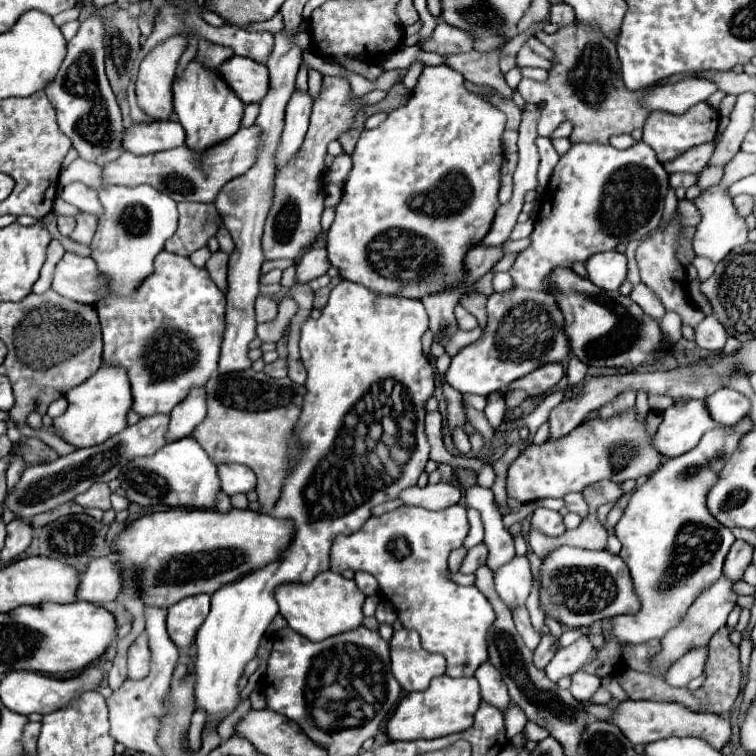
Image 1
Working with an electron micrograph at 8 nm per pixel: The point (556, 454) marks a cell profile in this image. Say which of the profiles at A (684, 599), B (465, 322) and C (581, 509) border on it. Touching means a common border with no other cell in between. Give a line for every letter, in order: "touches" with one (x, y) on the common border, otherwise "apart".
A: touches (652, 472)
B: apart
C: touches (571, 492)

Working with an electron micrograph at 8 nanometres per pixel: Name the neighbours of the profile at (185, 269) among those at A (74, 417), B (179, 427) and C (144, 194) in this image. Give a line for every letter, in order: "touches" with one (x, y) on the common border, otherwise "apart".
A: touches (126, 375)
B: touches (185, 397)
C: touches (142, 280)

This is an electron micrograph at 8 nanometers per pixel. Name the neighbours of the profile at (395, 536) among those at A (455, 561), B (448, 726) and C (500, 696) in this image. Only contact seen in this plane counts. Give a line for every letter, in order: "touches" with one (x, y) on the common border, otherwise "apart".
A: touches (449, 555)
B: touches (459, 677)
C: touches (478, 667)

